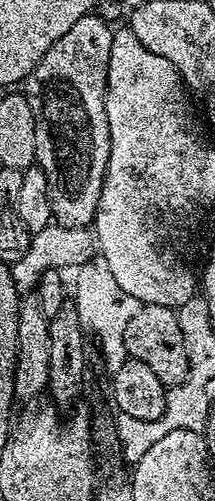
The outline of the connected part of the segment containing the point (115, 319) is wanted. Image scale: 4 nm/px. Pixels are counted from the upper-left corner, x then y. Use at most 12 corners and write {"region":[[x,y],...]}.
{"region":[[102,256],[75,271],[73,301],[106,373],[127,359],[125,324],[141,303]]}

